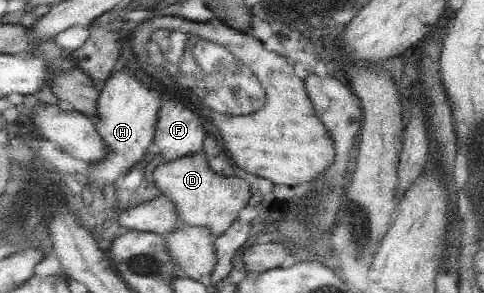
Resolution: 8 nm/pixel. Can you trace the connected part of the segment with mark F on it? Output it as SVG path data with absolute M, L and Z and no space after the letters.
M162 103L151 141L158 147L159 165L200 152L206 137L200 125L198 116L182 107L182 103Z

